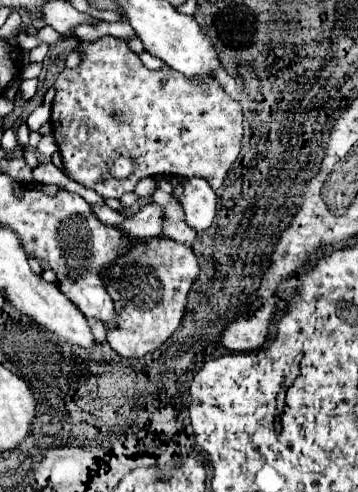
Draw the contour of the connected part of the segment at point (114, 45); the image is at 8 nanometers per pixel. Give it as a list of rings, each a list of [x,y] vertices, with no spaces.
[[[103,36],[95,42],[79,40],[79,52],[81,64],[73,70],[65,68],[53,82],[57,94],[51,116],[53,138],[59,144],[63,164],[73,180],[93,188],[103,198],[121,198],[125,192],[133,192],[139,180],[155,174],[199,176],[205,178],[213,190],[223,184],[231,164],[239,156],[243,110],[239,102],[225,94],[215,78],[203,82],[189,80],[169,66],[149,70],[139,56],[129,50],[127,42],[115,36]]]

